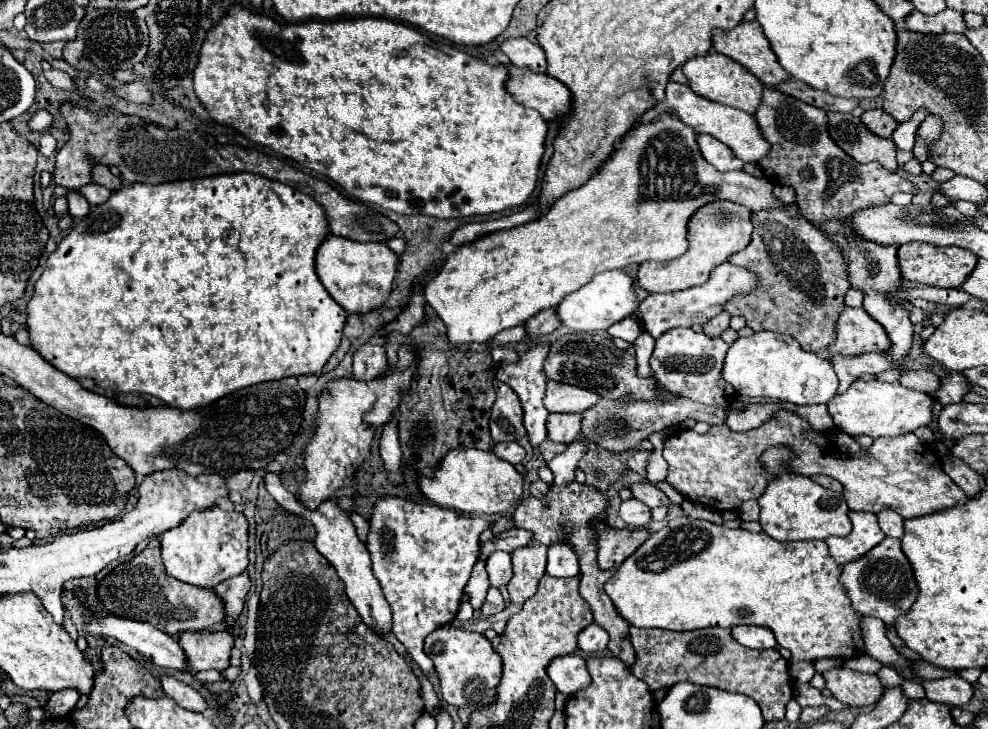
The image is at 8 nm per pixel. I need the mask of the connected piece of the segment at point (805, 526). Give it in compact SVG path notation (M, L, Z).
M775 445L763 453L759 459L765 469L775 475L763 495L759 497L759 507L761 507L761 517L759 523L767 535L771 535L777 541L799 541L799 539L825 539L829 535L849 535L851 531L851 521L847 517L849 509L841 493L829 491L815 483L811 477L793 473L787 469L787 459L795 459L795 453L791 447L785 445Z

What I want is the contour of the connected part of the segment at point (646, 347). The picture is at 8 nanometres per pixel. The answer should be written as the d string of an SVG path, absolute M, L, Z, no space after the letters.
M643 331L641 337L633 343L635 351L637 351L637 373L641 377L649 377L651 375L651 369L649 369L649 357L653 353L653 347L655 347L655 339Z

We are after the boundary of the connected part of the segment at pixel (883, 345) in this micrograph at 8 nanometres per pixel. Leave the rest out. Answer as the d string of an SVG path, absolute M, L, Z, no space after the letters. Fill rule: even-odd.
M847 307L837 321L837 339L827 349L827 359L837 355L855 357L859 353L881 353L889 351L889 337L883 325L879 325L865 309Z

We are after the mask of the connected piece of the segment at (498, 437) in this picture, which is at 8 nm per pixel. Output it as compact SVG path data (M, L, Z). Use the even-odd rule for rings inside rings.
M495 381L495 391L497 391L497 401L493 403L491 421L489 421L491 437L495 443L519 441L527 433L523 427L523 409L519 397L509 385L501 381Z

